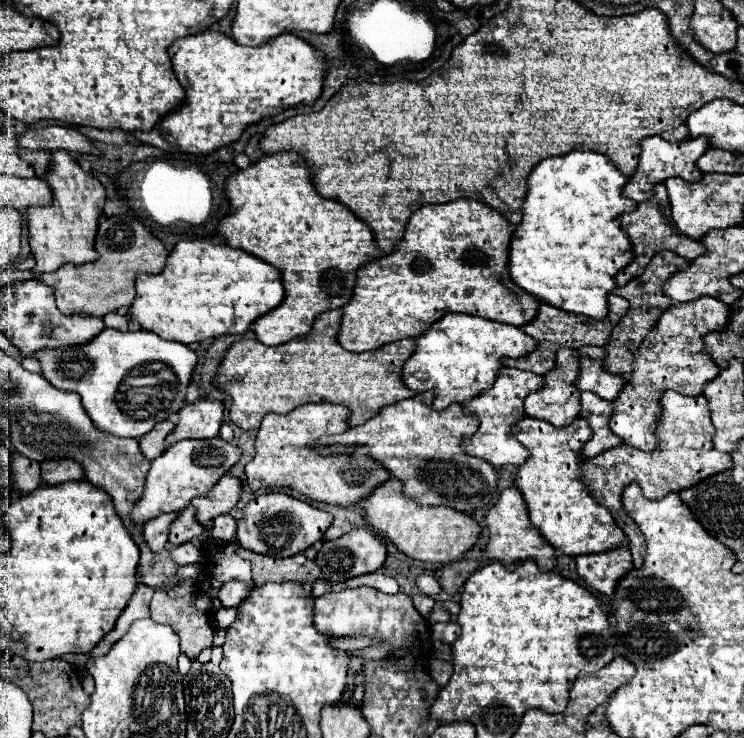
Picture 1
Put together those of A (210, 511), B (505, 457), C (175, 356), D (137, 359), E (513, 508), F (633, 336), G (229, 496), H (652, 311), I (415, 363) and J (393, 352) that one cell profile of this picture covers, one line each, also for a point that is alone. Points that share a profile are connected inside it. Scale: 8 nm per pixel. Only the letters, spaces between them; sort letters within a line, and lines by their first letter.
A G
B
C D
E
F H
I
J

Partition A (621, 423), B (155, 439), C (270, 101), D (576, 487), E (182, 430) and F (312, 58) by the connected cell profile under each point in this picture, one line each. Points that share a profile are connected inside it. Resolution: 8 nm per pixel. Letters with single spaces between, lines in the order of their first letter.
A
B
C F
D
E

